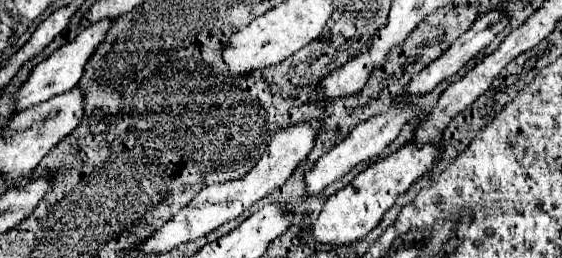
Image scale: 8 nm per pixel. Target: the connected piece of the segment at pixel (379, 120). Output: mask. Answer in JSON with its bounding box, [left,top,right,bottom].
[303,105,415,197]

